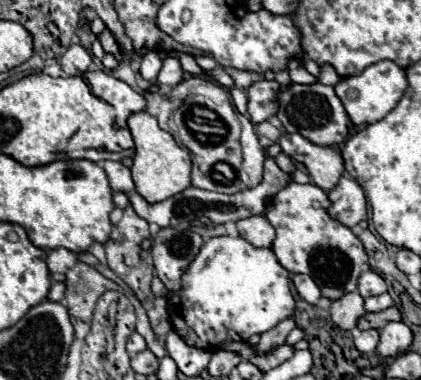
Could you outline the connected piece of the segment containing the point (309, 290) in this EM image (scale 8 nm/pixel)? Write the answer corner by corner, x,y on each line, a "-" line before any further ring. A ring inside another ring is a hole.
294,275
294,277
292,277
292,283
294,283
298,295
300,295
304,301
308,301
308,303
312,303
312,305
318,303
318,299
320,299
320,289
318,289
318,285
312,281
310,275

